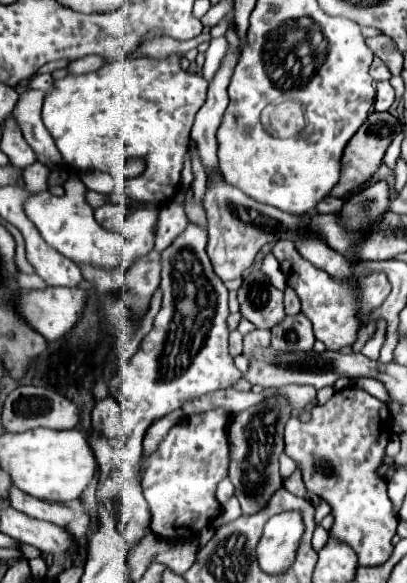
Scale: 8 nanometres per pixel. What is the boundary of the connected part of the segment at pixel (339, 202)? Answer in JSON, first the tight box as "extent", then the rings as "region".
{"extent":[315,197,345,213],"region":[[[327,197],[327,201],[321,201],[315,211],[319,211],[319,213],[339,213],[343,209],[343,205],[345,205],[343,199],[339,199],[339,197]]]}

